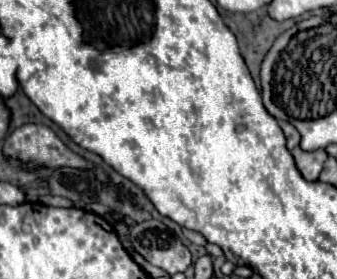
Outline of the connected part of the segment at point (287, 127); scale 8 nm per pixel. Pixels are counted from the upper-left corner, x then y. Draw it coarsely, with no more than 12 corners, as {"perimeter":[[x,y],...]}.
{"perimeter":[[279,121],[287,149],[299,145],[299,133],[291,123]]}

